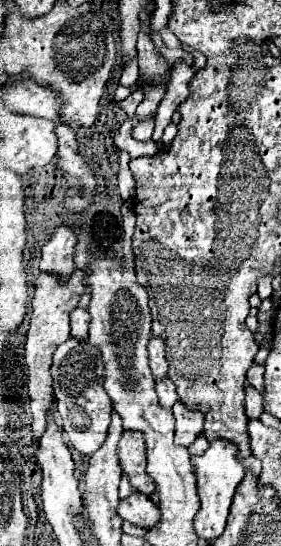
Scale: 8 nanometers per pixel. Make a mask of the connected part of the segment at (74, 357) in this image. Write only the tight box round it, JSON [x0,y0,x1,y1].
[53,338,111,456]

